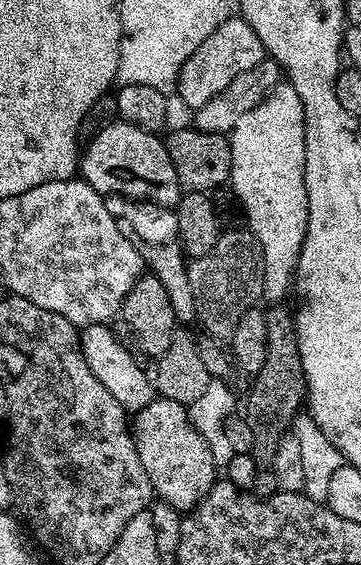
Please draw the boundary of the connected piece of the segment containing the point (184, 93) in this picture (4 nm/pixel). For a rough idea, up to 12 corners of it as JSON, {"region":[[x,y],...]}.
{"region":[[241,16],[227,17],[185,60],[190,110],[265,58]]}

